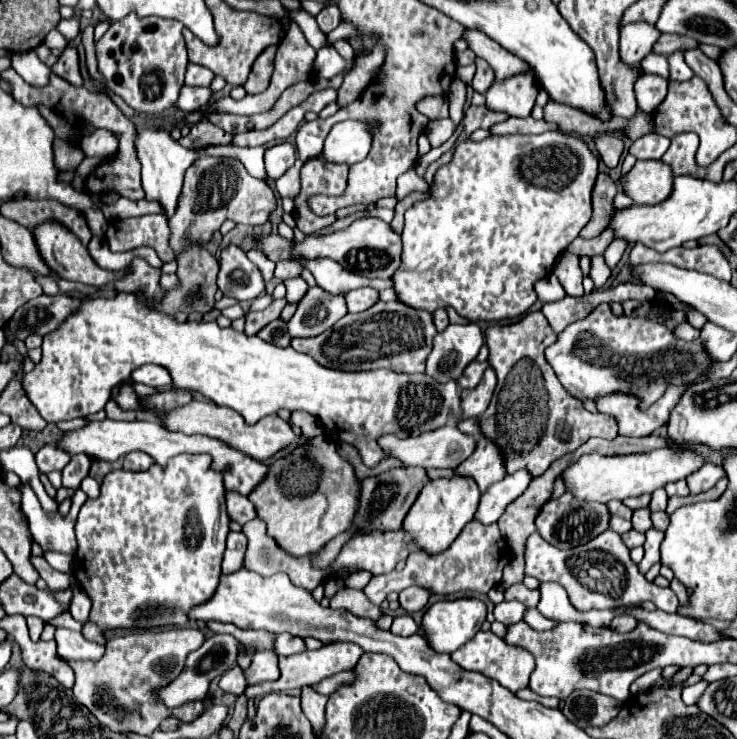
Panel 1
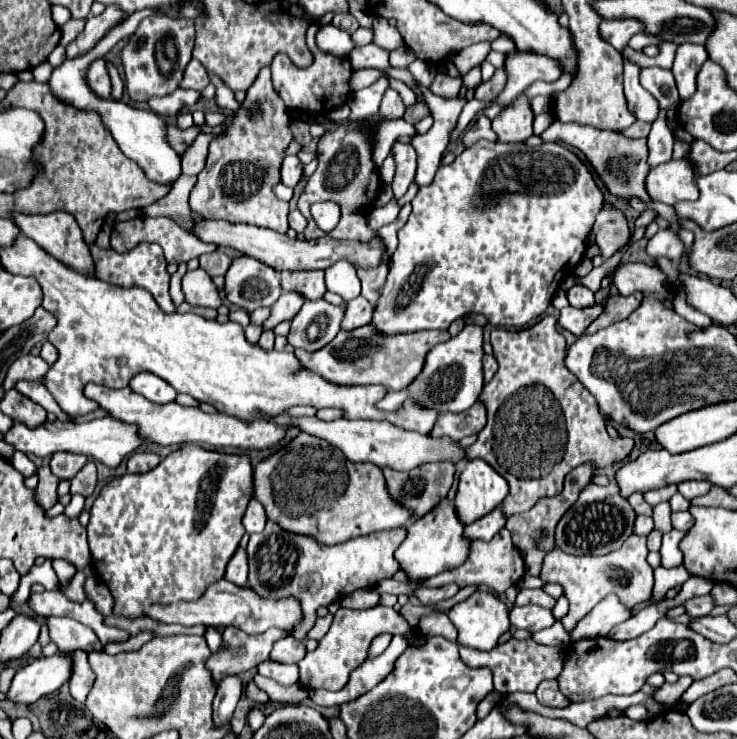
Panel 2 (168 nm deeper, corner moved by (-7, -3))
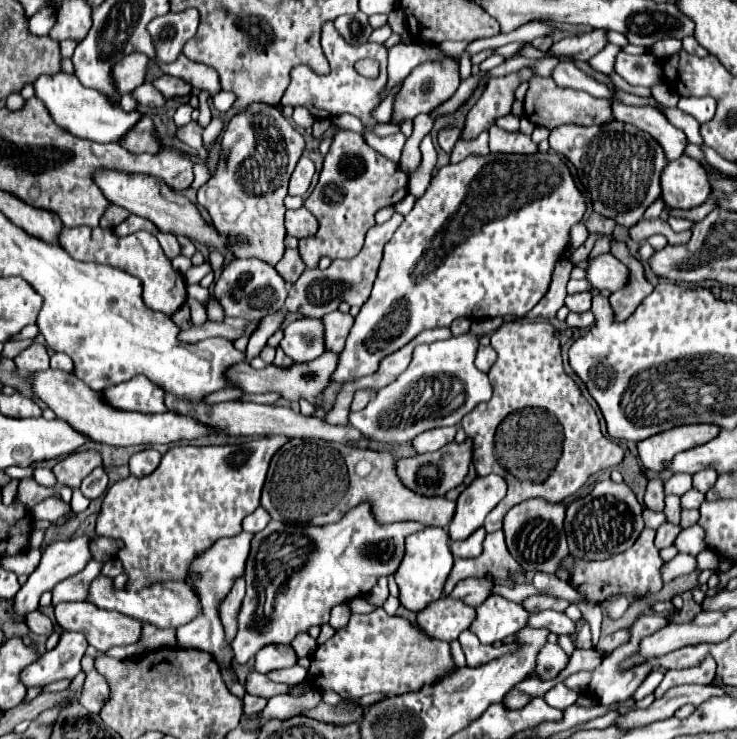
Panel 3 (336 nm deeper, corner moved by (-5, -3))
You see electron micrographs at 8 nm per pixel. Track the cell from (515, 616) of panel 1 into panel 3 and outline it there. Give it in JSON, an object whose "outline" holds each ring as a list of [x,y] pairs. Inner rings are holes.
{"outline":[[[557,611],[531,613],[529,625],[531,627],[545,627],[555,635],[573,635],[575,633],[575,621],[571,621],[565,613],[557,613]]]}

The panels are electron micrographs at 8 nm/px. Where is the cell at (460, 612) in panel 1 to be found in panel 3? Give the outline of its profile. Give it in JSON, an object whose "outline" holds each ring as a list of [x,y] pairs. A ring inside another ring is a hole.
{"outline":[[[491,595],[483,605],[477,607],[477,619],[469,629],[483,645],[493,645],[523,629],[527,619],[529,611],[525,611],[519,603],[513,603],[501,595]]]}

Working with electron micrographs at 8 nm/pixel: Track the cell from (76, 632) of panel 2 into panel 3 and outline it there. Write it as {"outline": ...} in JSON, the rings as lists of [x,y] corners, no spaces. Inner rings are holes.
{"outline":[[[39,609],[37,611],[31,611],[25,615],[25,625],[37,633],[37,635],[51,635],[53,633],[53,623],[47,615],[43,615]]]}

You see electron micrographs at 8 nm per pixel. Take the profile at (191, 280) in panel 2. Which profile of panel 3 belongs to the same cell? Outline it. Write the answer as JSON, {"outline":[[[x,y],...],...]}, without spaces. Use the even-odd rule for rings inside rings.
{"outline":[[[205,261],[205,263],[201,263],[201,265],[191,265],[189,267],[189,271],[185,273],[185,279],[187,279],[187,283],[191,285],[191,283],[199,283],[207,273],[211,271],[211,265]]]}

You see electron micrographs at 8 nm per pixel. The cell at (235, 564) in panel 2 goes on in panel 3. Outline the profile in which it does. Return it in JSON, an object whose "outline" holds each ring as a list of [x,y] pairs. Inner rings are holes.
{"outline":[[[237,579],[235,587],[231,589],[231,593],[227,595],[227,599],[223,601],[223,605],[219,609],[221,611],[221,623],[223,623],[223,629],[227,635],[227,645],[231,645],[233,637],[235,637],[237,615],[239,615],[239,607],[241,607],[243,597],[245,597],[245,579]]]}

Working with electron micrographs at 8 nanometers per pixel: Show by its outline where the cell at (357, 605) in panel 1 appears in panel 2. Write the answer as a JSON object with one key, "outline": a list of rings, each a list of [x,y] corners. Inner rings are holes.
{"outline":[[[383,605],[369,607],[369,609],[345,609],[345,607],[341,607],[335,613],[333,625],[325,633],[325,637],[319,641],[317,649],[309,651],[297,663],[299,665],[299,683],[307,689],[329,689],[329,691],[343,689],[347,679],[349,679],[349,673],[365,661],[369,643],[379,633],[409,635],[411,645],[419,645],[425,641],[425,637],[419,635],[417,629],[411,629],[409,623],[393,607],[383,607]]]}

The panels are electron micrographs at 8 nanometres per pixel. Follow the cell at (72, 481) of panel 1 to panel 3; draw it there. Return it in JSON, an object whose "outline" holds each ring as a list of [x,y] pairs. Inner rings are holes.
{"outline":[[[97,467],[95,471],[91,471],[87,475],[87,479],[83,479],[81,483],[81,493],[87,497],[87,499],[97,499],[101,497],[105,491],[107,491],[107,473],[103,467]]]}

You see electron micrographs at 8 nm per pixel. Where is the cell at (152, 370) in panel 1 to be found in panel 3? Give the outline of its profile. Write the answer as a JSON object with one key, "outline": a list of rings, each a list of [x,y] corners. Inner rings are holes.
{"outline":[[[137,375],[127,383],[117,383],[115,387],[107,387],[101,391],[103,401],[109,407],[119,411],[137,411],[137,413],[165,413],[167,407],[163,403],[165,391],[163,387],[155,387],[145,375]]]}

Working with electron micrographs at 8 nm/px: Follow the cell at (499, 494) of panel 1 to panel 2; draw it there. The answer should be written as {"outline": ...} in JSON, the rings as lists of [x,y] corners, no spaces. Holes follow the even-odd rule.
{"outline":[[[495,507],[489,515],[483,515],[481,519],[473,521],[471,525],[465,527],[465,535],[469,535],[469,539],[491,539],[497,531],[501,531],[501,527],[505,527],[507,515],[505,511],[501,511],[501,507]]]}

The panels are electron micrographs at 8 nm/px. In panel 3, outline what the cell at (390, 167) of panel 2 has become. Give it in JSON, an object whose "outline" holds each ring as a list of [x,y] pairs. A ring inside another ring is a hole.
{"outline":[[[325,23],[325,27],[323,27],[321,47],[323,47],[323,53],[325,53],[325,57],[329,61],[331,71],[327,75],[319,75],[319,73],[311,71],[311,67],[307,67],[307,65],[295,67],[291,71],[291,85],[287,87],[287,91],[283,95],[285,105],[291,105],[291,107],[301,105],[301,107],[309,109],[315,119],[331,119],[333,115],[339,115],[339,113],[351,113],[351,115],[361,119],[361,123],[365,127],[363,137],[365,137],[367,145],[371,145],[375,151],[379,151],[387,159],[399,161],[403,145],[407,141],[405,135],[401,131],[395,131],[395,133],[385,135],[385,137],[373,133],[373,129],[379,125],[373,119],[373,111],[381,103],[381,93],[383,93],[383,89],[387,85],[387,47],[383,43],[367,43],[367,45],[353,47],[353,45],[345,43],[345,39],[335,29],[331,29],[331,23]],[[365,57],[379,61],[381,75],[377,79],[365,79],[355,71],[355,67],[353,67],[355,61],[365,59]]]}

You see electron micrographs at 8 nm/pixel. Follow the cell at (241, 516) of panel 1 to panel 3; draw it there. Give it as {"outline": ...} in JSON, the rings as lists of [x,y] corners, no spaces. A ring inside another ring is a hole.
{"outline":[[[259,507],[257,511],[253,511],[251,515],[247,515],[247,517],[243,519],[243,531],[259,533],[259,531],[263,531],[263,527],[267,527],[269,521],[271,521],[269,513],[267,513],[263,507]]]}

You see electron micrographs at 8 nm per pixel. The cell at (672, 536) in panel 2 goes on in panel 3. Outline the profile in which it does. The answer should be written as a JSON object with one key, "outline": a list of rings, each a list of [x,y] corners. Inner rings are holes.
{"outline":[[[693,525],[693,527],[687,527],[679,533],[679,537],[675,539],[675,547],[679,549],[679,553],[699,555],[703,549],[707,549],[707,543],[703,543],[703,539],[705,539],[703,527]]]}

